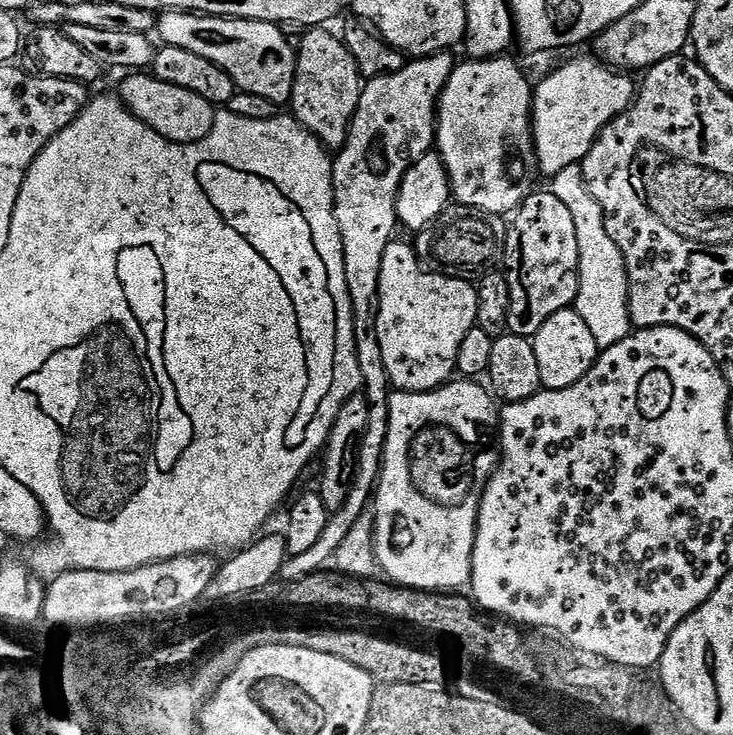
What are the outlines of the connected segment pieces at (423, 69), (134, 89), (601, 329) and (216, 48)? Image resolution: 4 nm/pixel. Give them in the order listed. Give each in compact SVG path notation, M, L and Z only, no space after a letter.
M446 51L436 52L433 56L412 58L405 63L402 70L398 70L394 74L371 77L360 89L360 101L348 131L348 141L344 143L343 148L335 153L332 161L332 185L334 186L338 230L344 251L346 286L352 303L358 366L362 370L362 395L368 399L370 422L366 434L360 440L360 456L356 459L354 482L350 494L346 494L346 502L342 502L342 506L337 512L329 515L322 538L318 538L317 544L311 550L306 550L306 554L287 557L280 570L279 579L281 581L301 580L310 574L321 571L327 565L324 564L327 560L328 563L335 561L336 552L349 535L350 530L354 528L354 524L369 511L376 483L380 480L380 470L384 459L384 443L386 442L388 419L390 418L390 410L388 409L390 385L386 374L386 362L382 362L382 346L378 346L378 334L376 333L378 310L380 309L378 282L382 274L382 254L386 254L386 246L393 243L395 236L392 235L395 234L396 228L398 229L396 203L398 202L398 190L402 186L402 178L408 173L414 162L418 162L423 156L427 156L433 151L436 142L436 106L440 103L440 95L454 67L452 55L451 51Z
M128 74L123 78L124 85L118 91L119 99L138 119L146 122L150 130L162 134L162 138L175 144L193 144L210 134L217 109L206 102L206 98L198 98L198 94L182 90L182 86L170 86L170 82L162 82L151 74Z
M580 164L566 166L551 177L550 191L570 210L574 217L574 230L578 230L578 262L580 263L580 289L574 305L576 312L590 326L594 342L603 350L622 342L634 331L632 315L628 309L628 267L604 225L602 206L584 185L584 169Z
M166 12L159 17L158 33L167 46L191 50L201 58L210 58L214 66L226 70L237 89L250 94L262 94L277 106L291 101L296 77L296 48L284 37L285 29L278 24L231 20L221 16L195 16L181 12Z

